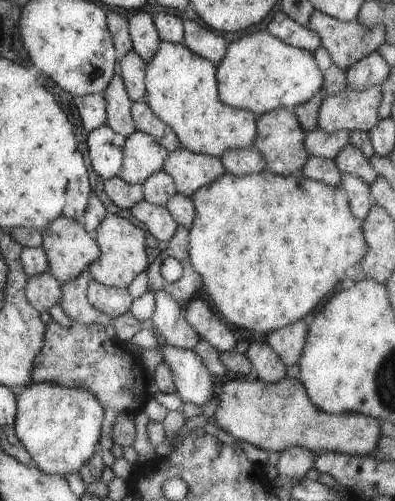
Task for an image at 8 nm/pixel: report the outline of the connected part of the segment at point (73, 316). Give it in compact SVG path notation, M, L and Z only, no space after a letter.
M86 269L80 277L61 283L62 295L59 303L72 322L85 324L94 322L108 326L114 321L113 317L93 308L87 300L87 287L91 279L91 273Z

